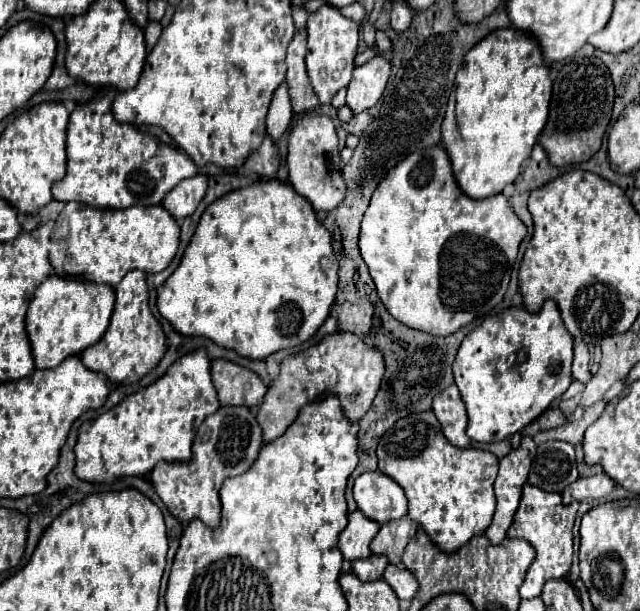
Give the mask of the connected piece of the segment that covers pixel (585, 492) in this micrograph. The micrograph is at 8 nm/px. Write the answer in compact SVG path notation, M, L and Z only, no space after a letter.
M598 474L598 476L590 476L590 478L578 478L574 484L568 486L568 492L574 500L586 500L586 498L604 498L606 494L610 494L614 490L616 482L606 476L606 474Z

